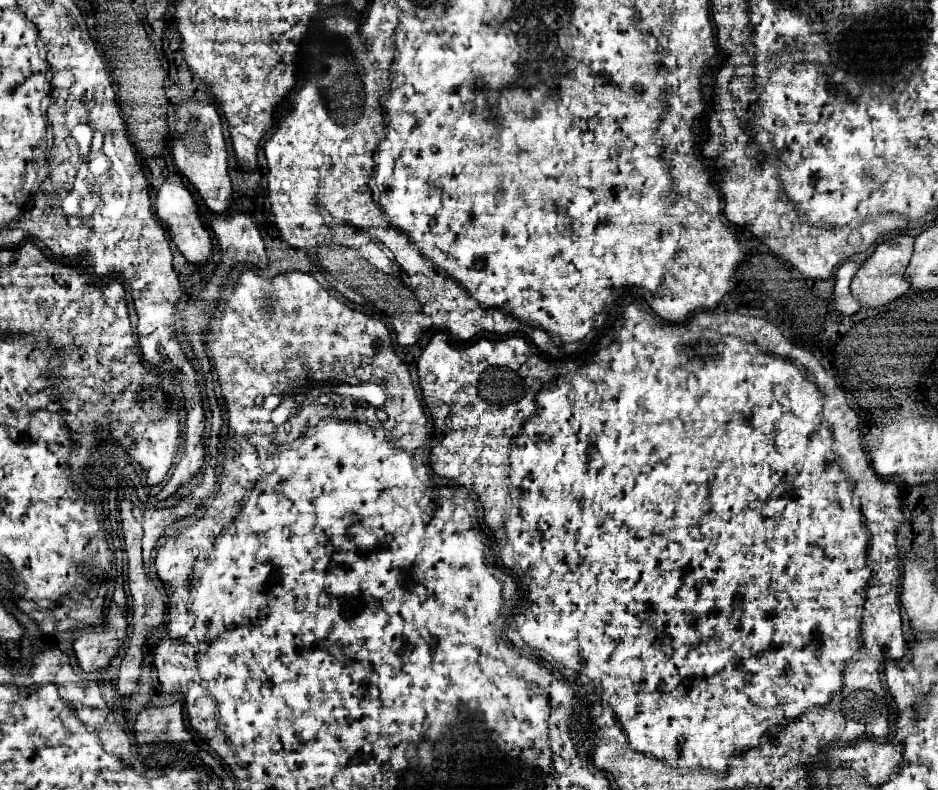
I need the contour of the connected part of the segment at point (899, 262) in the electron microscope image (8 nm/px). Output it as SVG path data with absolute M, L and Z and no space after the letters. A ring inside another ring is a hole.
M905 233L895 235L893 239L877 245L875 253L863 263L863 267L857 271L857 275L851 283L851 291L861 301L861 307L881 307L909 291L911 281L905 275L905 271L909 267L911 255L913 255L913 237L905 235Z

